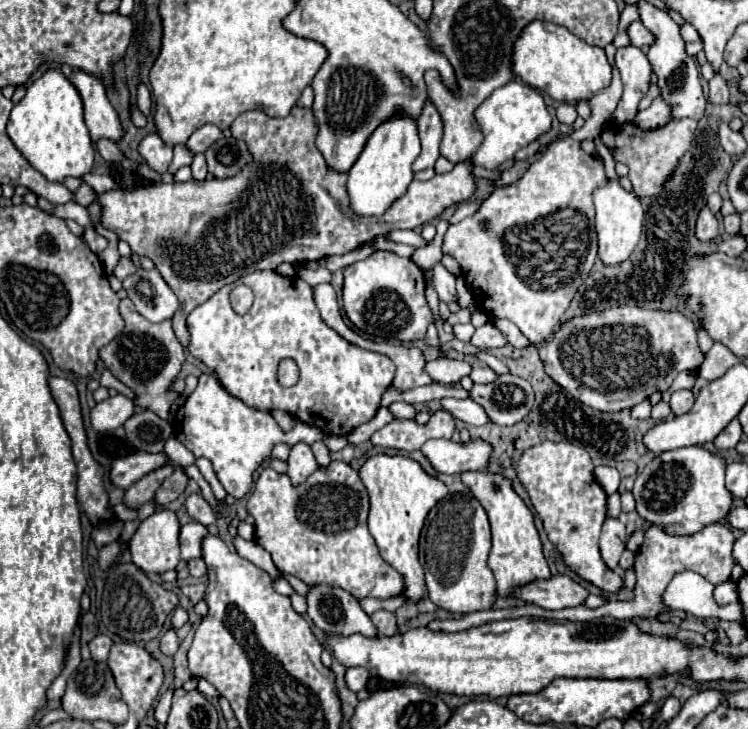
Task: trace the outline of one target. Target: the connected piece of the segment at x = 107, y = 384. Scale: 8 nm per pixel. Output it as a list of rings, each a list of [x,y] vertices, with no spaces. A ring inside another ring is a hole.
[[[102,370],[102,374],[100,374],[100,386],[104,386],[104,388],[114,388],[114,390],[118,390],[120,394],[126,394],[128,398],[132,398],[132,392],[130,392],[122,382],[118,382],[108,370]]]

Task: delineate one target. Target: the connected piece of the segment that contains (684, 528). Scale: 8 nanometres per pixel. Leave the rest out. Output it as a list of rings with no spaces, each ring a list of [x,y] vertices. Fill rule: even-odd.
[[[700,446],[662,452],[634,482],[636,512],[648,524],[656,524],[668,534],[692,536],[704,526],[720,522],[730,512],[732,494],[724,486],[724,470],[724,460]]]

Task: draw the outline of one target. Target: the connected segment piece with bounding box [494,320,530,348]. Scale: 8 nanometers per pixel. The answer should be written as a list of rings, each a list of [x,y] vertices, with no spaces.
[[[494,320],[494,324],[496,324],[496,328],[506,336],[506,340],[508,340],[512,346],[524,348],[524,346],[530,344],[530,342],[522,336],[522,332],[520,332],[512,322],[508,322],[508,320]]]

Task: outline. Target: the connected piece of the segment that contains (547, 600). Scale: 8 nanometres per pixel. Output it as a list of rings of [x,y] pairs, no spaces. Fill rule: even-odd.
[[[552,576],[548,580],[534,580],[514,592],[516,598],[542,606],[546,610],[560,610],[584,604],[588,590],[568,576]]]

